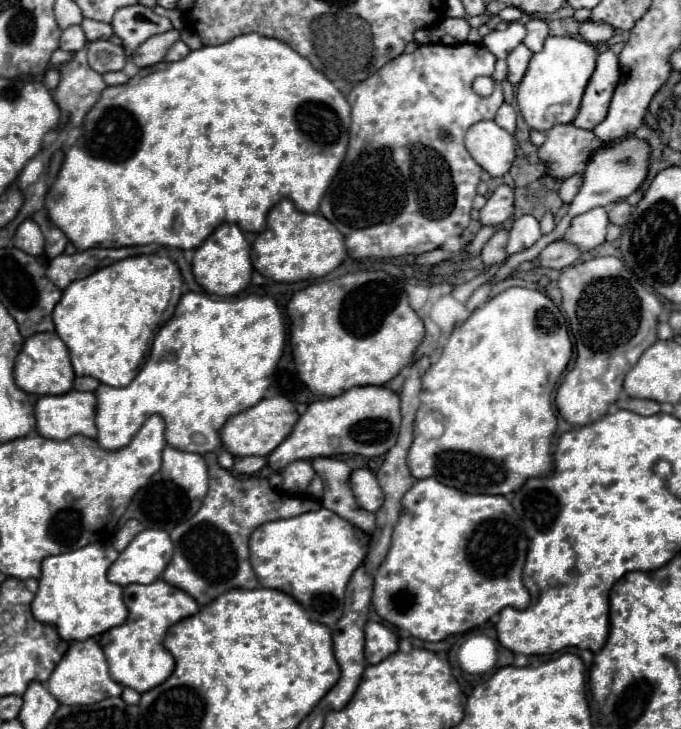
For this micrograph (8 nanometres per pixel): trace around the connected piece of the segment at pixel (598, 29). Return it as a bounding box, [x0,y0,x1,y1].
[580,21,616,45]

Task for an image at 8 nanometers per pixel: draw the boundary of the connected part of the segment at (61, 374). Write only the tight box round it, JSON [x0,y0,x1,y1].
[14,333,74,395]

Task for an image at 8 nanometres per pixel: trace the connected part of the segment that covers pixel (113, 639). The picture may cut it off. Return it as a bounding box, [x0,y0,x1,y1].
[100,579,198,693]

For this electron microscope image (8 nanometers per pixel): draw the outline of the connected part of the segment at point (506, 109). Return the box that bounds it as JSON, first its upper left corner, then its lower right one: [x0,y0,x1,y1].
[494,103,516,133]

